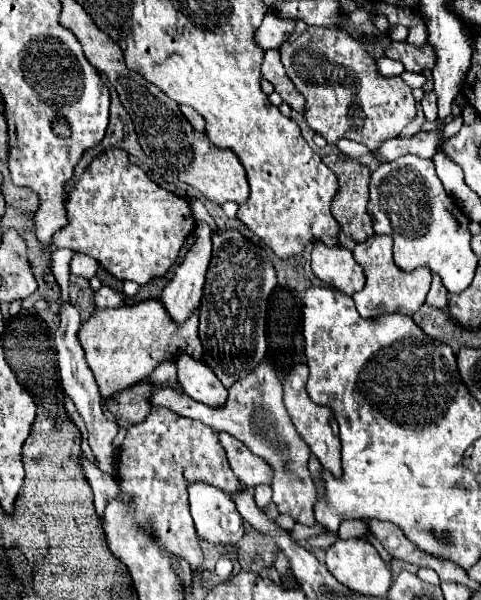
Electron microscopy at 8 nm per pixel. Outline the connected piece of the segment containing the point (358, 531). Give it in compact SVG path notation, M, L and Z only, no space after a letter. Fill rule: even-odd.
M342 522L338 534L340 538L366 538L370 534L370 528L366 522Z

